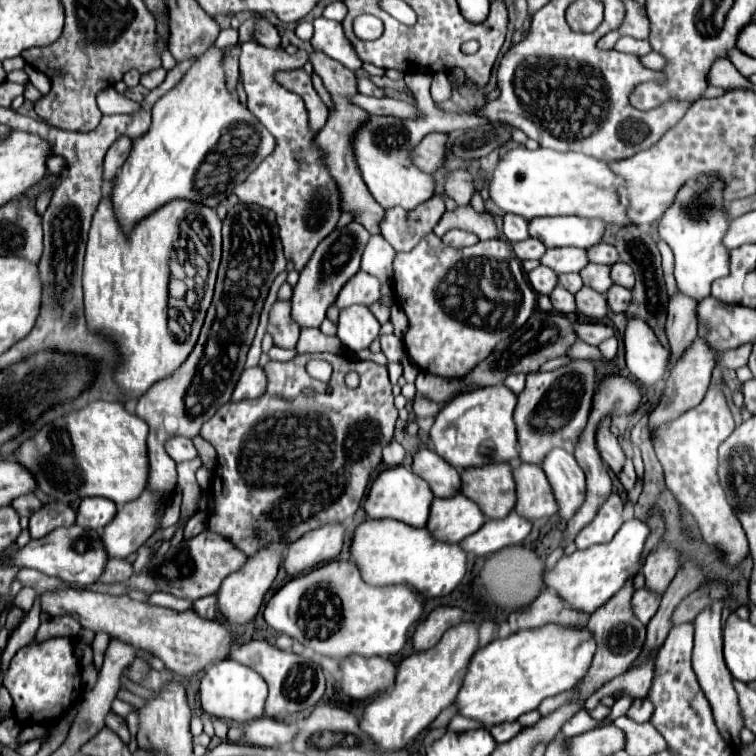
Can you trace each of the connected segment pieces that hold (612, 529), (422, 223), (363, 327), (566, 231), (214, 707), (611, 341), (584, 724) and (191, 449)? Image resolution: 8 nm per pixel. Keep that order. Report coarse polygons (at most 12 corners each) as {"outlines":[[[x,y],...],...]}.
{"outlines":[[[613,492],[575,544],[603,544],[623,524],[623,500]],[[433,196],[413,210],[385,210],[381,234],[397,252],[435,228],[445,204]],[[367,306],[339,314],[337,338],[351,352],[367,350],[379,322]],[[579,216],[535,218],[533,238],[547,248],[591,248],[601,242],[605,222]],[[221,660],[201,678],[211,716],[263,716],[267,684],[249,666]],[[615,336],[603,340],[599,350],[607,360],[617,354]],[[585,710],[563,726],[563,736],[571,738],[598,727]],[[189,438],[167,440],[167,448],[177,464],[197,458]]]}

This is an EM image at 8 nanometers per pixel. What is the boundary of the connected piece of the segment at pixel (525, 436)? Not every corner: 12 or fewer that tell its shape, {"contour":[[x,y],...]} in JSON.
{"contour":[[593,360],[527,374],[519,458],[575,452],[597,378]]}

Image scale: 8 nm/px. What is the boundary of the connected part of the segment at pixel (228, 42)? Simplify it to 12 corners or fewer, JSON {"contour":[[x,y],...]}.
{"contour":[[221,30],[214,45],[225,48],[238,43],[238,30]]}

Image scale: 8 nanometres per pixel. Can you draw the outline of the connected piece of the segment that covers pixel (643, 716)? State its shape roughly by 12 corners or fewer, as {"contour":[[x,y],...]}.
{"contour":[[637,698],[627,716],[635,722],[647,722],[653,704],[647,698]]}

